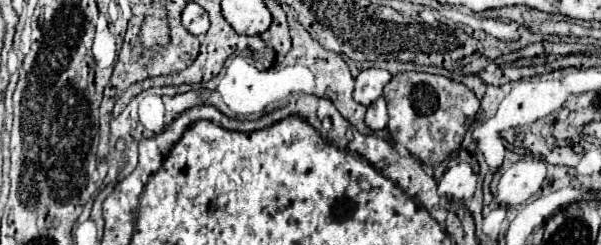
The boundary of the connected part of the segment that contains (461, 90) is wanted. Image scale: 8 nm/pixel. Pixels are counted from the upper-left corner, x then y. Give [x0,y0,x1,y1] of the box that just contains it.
[383,73,479,167]

